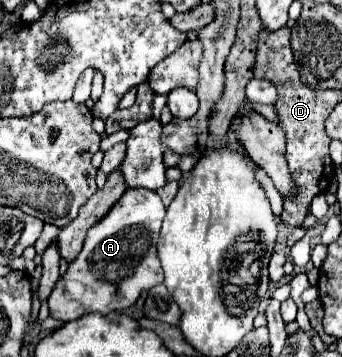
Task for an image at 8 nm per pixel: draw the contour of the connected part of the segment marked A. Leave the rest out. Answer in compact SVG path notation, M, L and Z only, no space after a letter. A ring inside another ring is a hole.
M128 188L104 220L96 222L88 230L82 252L70 262L68 272L62 276L64 280L60 280L48 300L50 316L66 324L90 312L108 314L112 310L126 310L144 290L164 282L160 260L156 260L156 240L164 214L166 208L154 190ZM72 282L82 284L82 296L76 298L76 292L66 290L66 284Z

